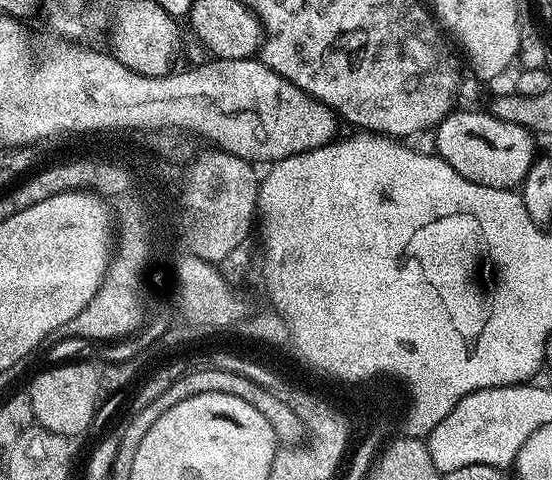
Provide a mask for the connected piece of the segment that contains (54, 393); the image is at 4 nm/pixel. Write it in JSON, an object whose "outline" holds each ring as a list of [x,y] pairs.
{"outline":[[[69,362],[66,366],[53,366],[35,375],[27,393],[36,425],[68,440],[87,433],[96,419],[96,401],[100,393],[96,370],[94,363]]]}

